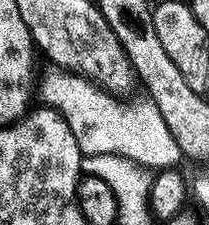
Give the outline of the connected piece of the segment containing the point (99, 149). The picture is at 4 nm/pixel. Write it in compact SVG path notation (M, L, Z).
M53 68L39 82L38 95L44 105L58 110L69 124L84 157L113 155L125 158L148 170L160 172L178 167L183 151L169 130L168 123L148 99L135 104L117 104L109 92L97 87L82 75Z

